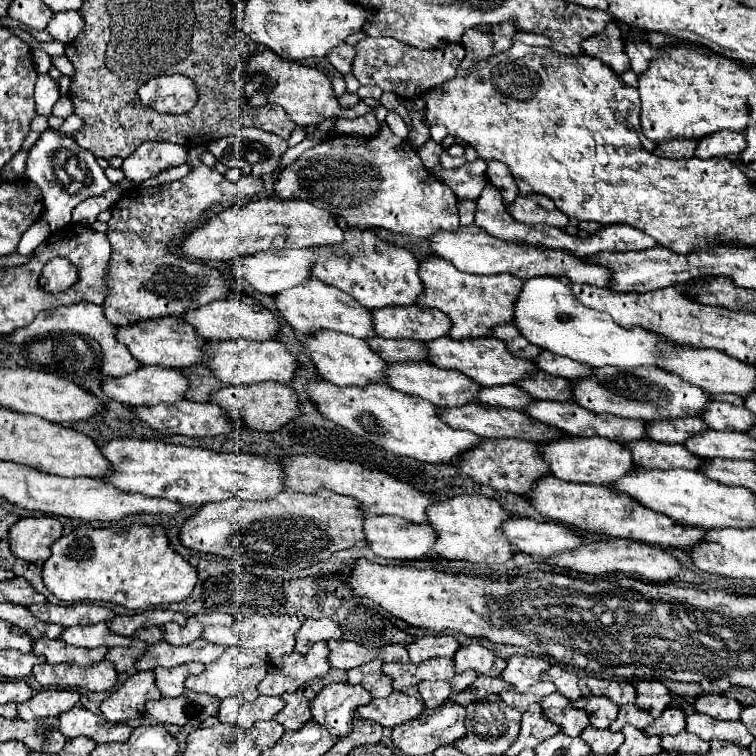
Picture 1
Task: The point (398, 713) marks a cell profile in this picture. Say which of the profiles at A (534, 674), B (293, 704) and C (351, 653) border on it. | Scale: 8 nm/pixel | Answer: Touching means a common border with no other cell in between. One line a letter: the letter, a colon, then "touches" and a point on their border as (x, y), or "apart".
A: apart
B: apart
C: apart

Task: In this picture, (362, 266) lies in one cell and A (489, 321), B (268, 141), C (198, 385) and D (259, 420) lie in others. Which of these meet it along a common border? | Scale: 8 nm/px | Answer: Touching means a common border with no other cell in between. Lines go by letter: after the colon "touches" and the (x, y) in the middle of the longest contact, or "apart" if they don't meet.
A: touches (421, 281)
B: apart
C: apart
D: apart

